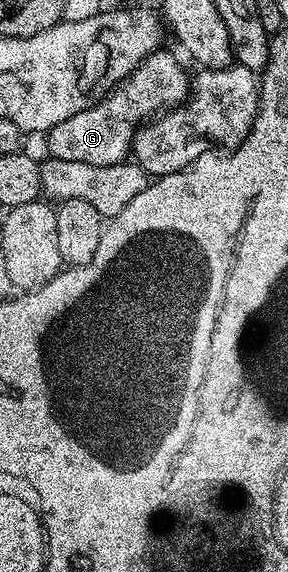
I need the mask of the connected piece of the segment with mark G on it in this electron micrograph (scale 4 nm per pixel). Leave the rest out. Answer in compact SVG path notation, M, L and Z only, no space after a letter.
M158 50L152 52L146 60L133 71L130 76L125 79L121 84L118 84L109 95L97 101L96 104L92 104L87 110L79 110L79 114L71 114L71 118L66 118L64 122L59 122L59 126L55 126L47 134L47 140L49 140L49 153L48 155L54 160L63 160L65 162L87 162L88 164L124 164L130 159L131 149L133 146L133 134L135 129L146 123L150 118L156 117L158 114L164 113L166 110L172 110L179 104L184 104L189 98L191 91L191 76L190 73L185 73L185 68L172 56L171 53L165 52L166 50Z

